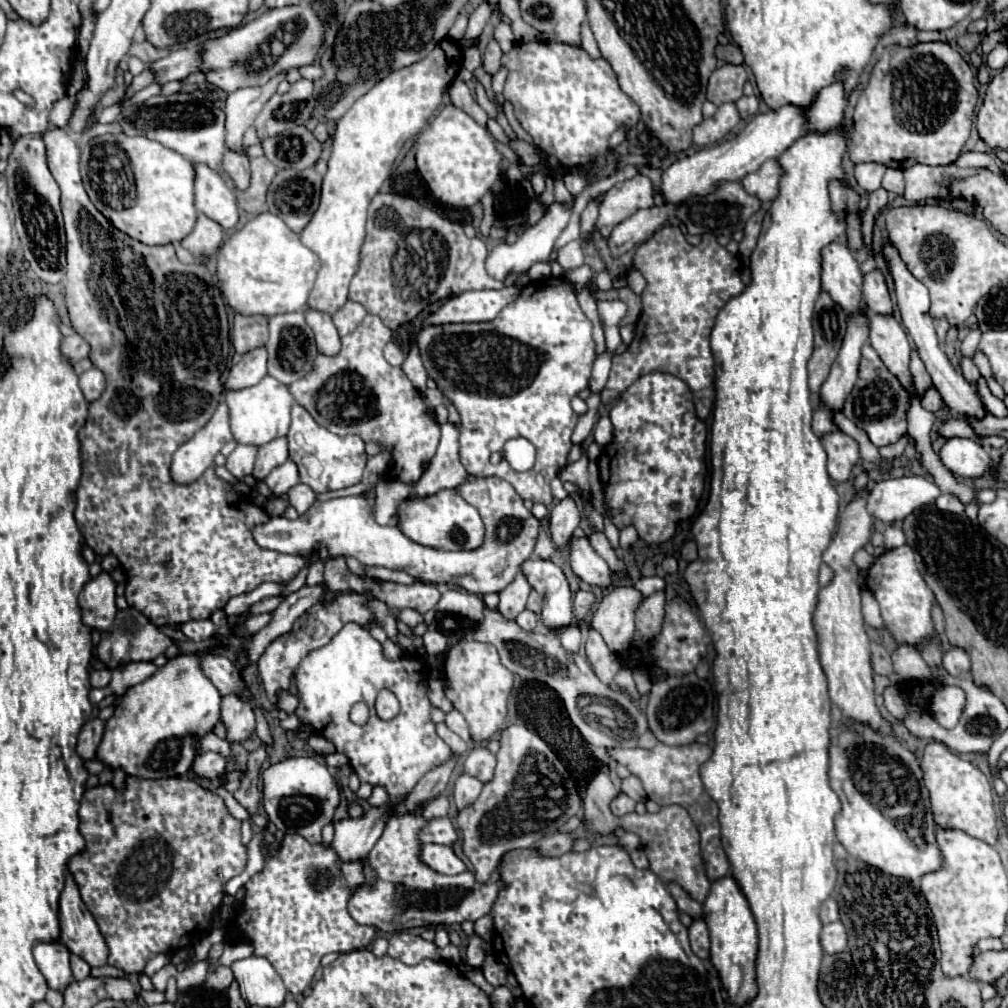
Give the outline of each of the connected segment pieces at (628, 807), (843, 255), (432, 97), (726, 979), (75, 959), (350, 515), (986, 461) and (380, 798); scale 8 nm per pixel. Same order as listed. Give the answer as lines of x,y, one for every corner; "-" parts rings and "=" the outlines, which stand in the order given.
620,793
614,801
612,801
612,811
616,813
616,815
626,815
626,813
632,813
634,811
634,799
630,799
628,795
624,795
624,793
=
834,241
822,249
822,289
826,289
846,313
850,313
850,309
866,309
862,301
862,271
846,241
=
452,39
440,41
434,51
404,69
392,71
362,95
336,123
334,147
322,183
322,199
316,215
302,231
302,243
320,259
318,279
308,305
324,313
336,313
348,301
348,285
358,269
360,247
366,235
366,213
370,199
390,177
394,159
402,145
414,137
434,115
456,73
462,67
462,49
=
732,875
712,881
710,893
704,901
704,921
712,941
710,963
718,971
730,1001
746,1005
746,1001
754,997
754,957
758,951
758,935
750,905
=
72,955
70,957
70,963
72,963
74,979
86,979
90,975
90,965
84,959
80,959
78,955
=
470,475
470,479
458,487
458,493
478,509
485,526
484,543
474,551
438,551
414,545
414,541
410,541
394,523
386,527
378,525
370,513
372,503
362,495
330,499
324,503
316,501
308,513
296,521
272,517
268,523
254,529
254,539
264,549
300,555
306,555
324,543
330,553
356,557
364,567
406,571
424,583
462,587
468,593
500,593
530,557
540,531
540,521
524,507
524,501
508,481
494,477
478,479
=
948,439
940,451
940,459
956,477
976,479
992,467
988,451
974,439
=
376,786
373,788
371,796
368,798
368,803
372,807
380,807
388,802
388,794
383,787

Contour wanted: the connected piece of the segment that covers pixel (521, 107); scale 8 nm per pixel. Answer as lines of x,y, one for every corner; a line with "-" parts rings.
530,41
514,43
514,47
502,55
502,67
508,69
504,85
504,99
512,103
516,119
522,123
526,133
534,139
534,145
560,161
562,167
578,167
602,157
608,149
608,139
614,131
630,131
640,121
638,105
620,89
612,65
600,57
592,59
582,47
568,43

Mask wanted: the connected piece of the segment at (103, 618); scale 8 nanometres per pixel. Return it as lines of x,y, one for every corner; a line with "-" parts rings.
100,573
90,579
80,593
82,623
96,631
110,631
118,611
116,607
117,584
108,573

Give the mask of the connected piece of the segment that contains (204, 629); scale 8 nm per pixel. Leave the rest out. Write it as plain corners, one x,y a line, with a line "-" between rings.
188,621
188,623
180,625
180,629
192,641
204,641
218,633
218,627
212,621

